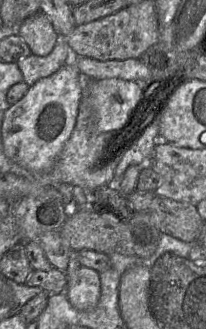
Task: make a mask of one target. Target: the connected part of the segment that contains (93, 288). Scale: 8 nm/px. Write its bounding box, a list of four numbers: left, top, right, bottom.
[66,266,101,311]

